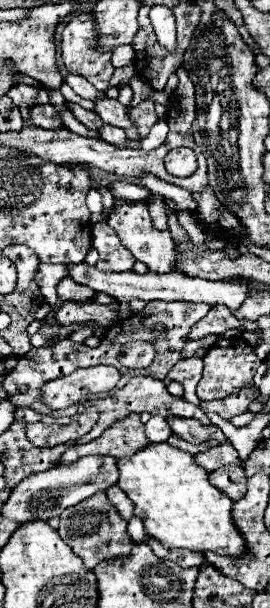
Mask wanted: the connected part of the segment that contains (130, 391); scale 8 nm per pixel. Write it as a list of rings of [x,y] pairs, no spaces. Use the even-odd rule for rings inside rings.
[[[135,376],[135,378],[131,378],[121,390],[115,390],[115,392],[111,392],[111,394],[105,396],[105,398],[97,398],[97,400],[95,400],[95,406],[99,408],[99,422],[95,424],[95,428],[93,428],[89,434],[85,434],[83,438],[79,438],[79,444],[93,442],[95,438],[99,438],[99,436],[103,434],[103,430],[107,430],[107,428],[109,428],[111,424],[115,424],[117,420],[127,418],[131,412],[137,412],[137,414],[149,412],[149,414],[159,414],[159,416],[165,416],[165,418],[169,418],[169,416],[197,418],[203,426],[209,426],[209,424],[211,424],[209,418],[207,418],[207,414],[205,414],[201,408],[197,408],[195,404],[191,404],[191,402],[187,402],[187,400],[183,400],[183,398],[171,396],[171,394],[167,392],[163,380],[147,378],[147,376]]]

